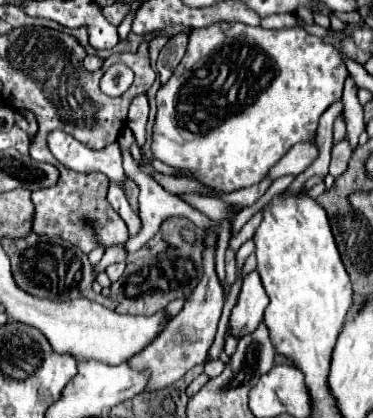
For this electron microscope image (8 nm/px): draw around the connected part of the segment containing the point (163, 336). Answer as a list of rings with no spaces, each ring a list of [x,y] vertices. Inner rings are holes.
[[[206,232],[206,252],[204,252],[204,278],[200,284],[186,296],[182,310],[168,322],[168,326],[146,346],[142,352],[138,352],[134,358],[130,358],[130,366],[144,370],[148,368],[152,372],[150,382],[146,390],[160,390],[170,386],[172,382],[180,380],[190,368],[196,364],[202,364],[208,356],[208,348],[212,346],[217,331],[222,304],[224,304],[224,292],[218,282],[218,276],[214,272],[214,232]]]

